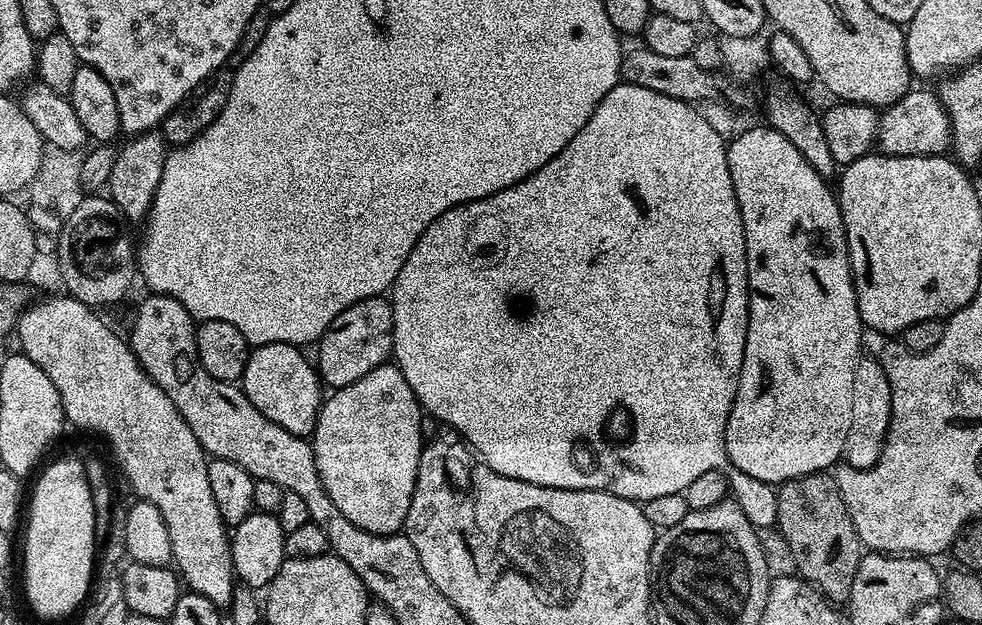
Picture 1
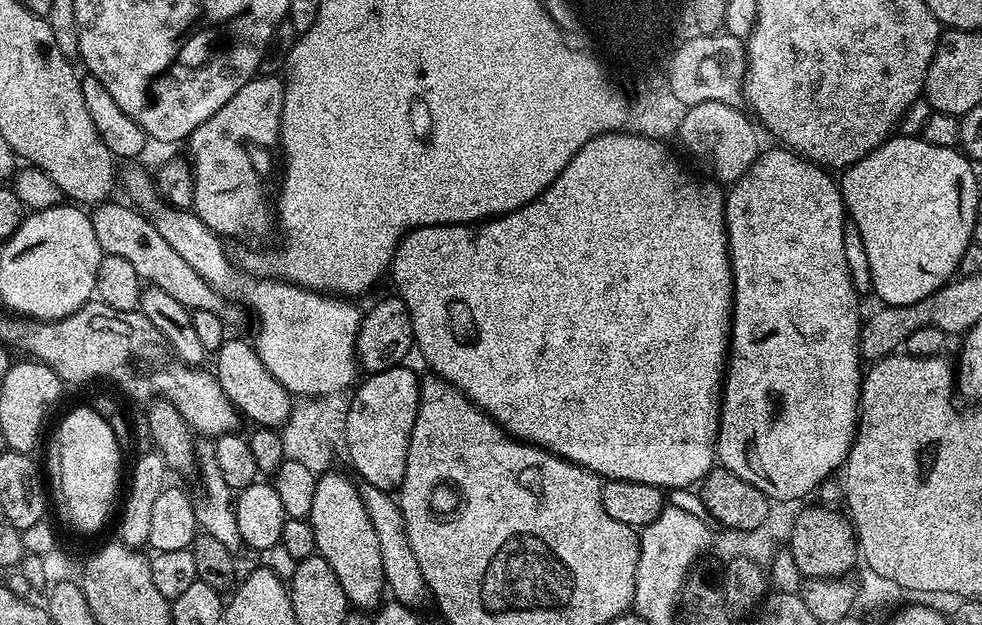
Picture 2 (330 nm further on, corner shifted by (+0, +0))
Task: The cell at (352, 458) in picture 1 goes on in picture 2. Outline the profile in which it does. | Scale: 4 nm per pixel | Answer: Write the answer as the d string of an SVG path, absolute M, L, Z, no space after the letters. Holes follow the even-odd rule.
M397 366L371 373L364 379L368 380L361 379L360 389L358 384L351 393L342 444L348 447L348 456L363 483L396 490L406 474L410 434L414 430L414 418L420 405L421 377L415 376L408 366Z

